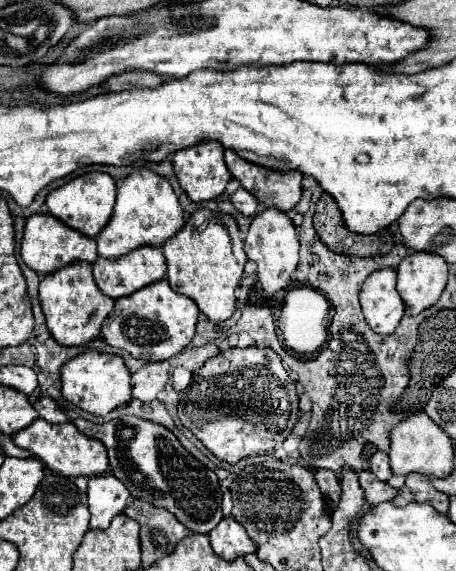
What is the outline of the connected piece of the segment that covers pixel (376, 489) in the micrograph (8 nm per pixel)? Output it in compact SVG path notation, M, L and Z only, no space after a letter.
M368 469L366 471L360 471L358 477L360 477L360 483L362 483L362 489L366 491L366 499L368 499L370 505L378 505L382 501L390 501L398 493L396 489L392 489L384 481L378 481L374 477L374 473L368 471Z

